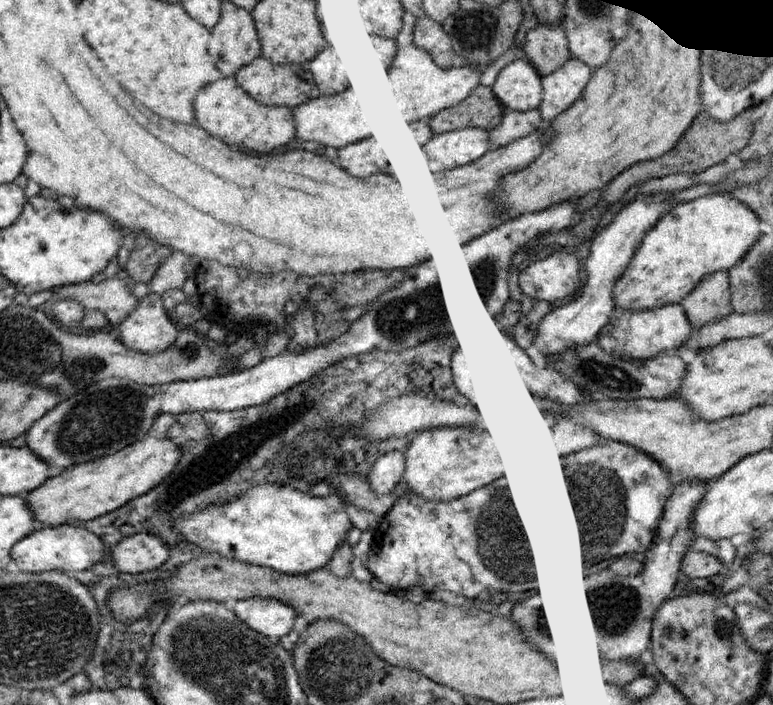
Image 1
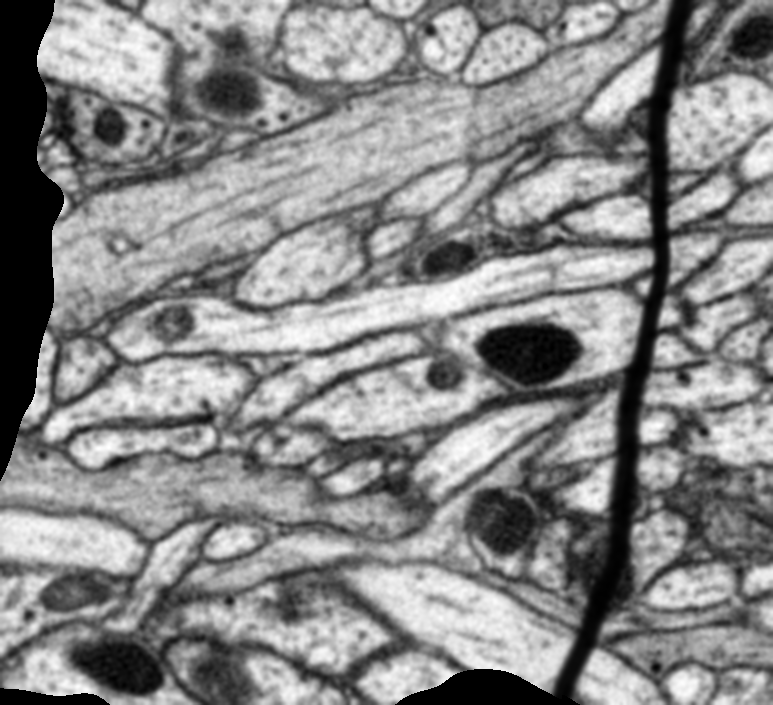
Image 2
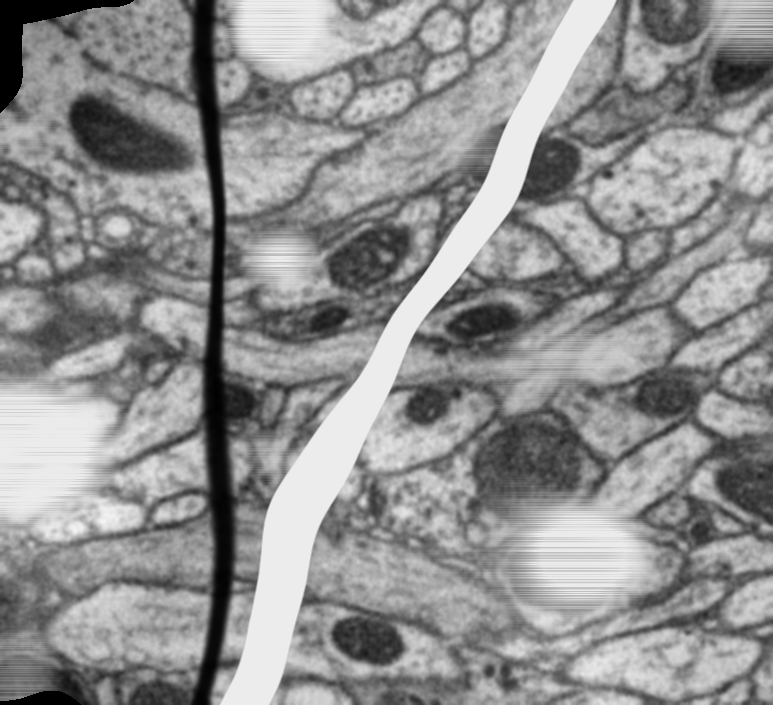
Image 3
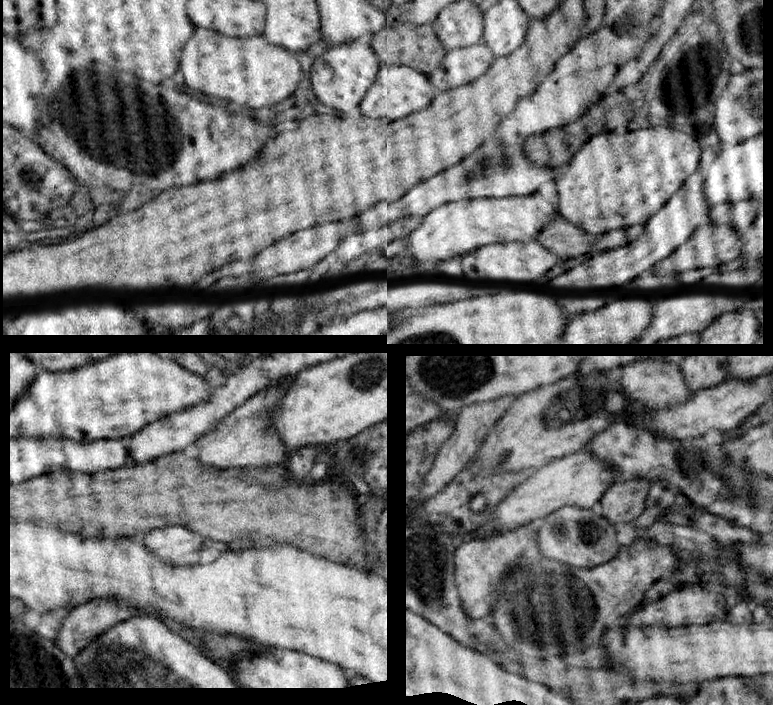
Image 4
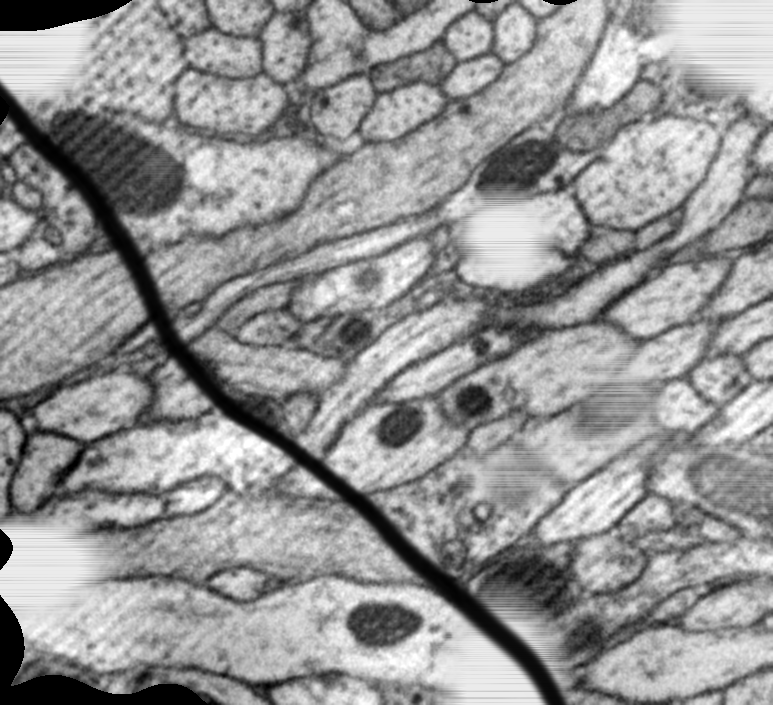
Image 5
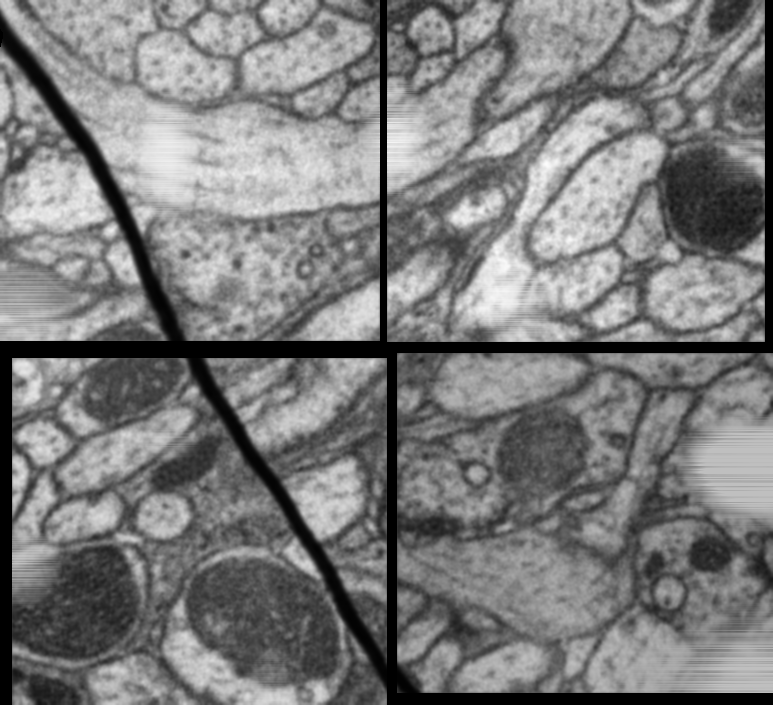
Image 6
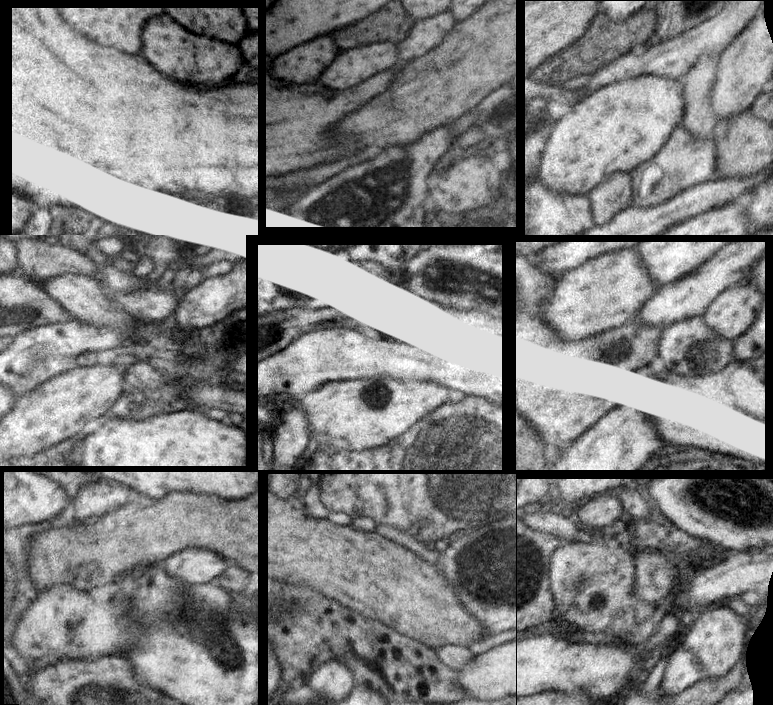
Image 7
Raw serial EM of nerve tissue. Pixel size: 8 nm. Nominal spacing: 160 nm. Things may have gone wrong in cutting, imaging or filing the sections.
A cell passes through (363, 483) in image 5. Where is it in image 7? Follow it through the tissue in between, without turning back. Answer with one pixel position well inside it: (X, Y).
(356, 415)

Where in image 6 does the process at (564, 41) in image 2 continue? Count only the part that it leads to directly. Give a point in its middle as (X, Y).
(431, 70)

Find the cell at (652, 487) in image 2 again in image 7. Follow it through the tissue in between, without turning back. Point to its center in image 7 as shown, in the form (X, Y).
(602, 511)

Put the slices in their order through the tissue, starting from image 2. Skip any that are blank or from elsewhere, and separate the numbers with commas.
2, 4, 5, 3, 7, 1, 6

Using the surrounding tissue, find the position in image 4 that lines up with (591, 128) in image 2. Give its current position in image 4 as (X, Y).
(476, 175)

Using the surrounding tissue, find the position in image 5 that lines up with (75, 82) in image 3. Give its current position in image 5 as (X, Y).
(55, 105)

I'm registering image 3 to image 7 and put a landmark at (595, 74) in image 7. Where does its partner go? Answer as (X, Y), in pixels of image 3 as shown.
(634, 129)

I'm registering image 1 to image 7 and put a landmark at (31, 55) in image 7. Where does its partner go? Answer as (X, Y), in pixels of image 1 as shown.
(88, 125)

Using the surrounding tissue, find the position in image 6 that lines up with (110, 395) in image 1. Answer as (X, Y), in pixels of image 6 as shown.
(125, 334)

